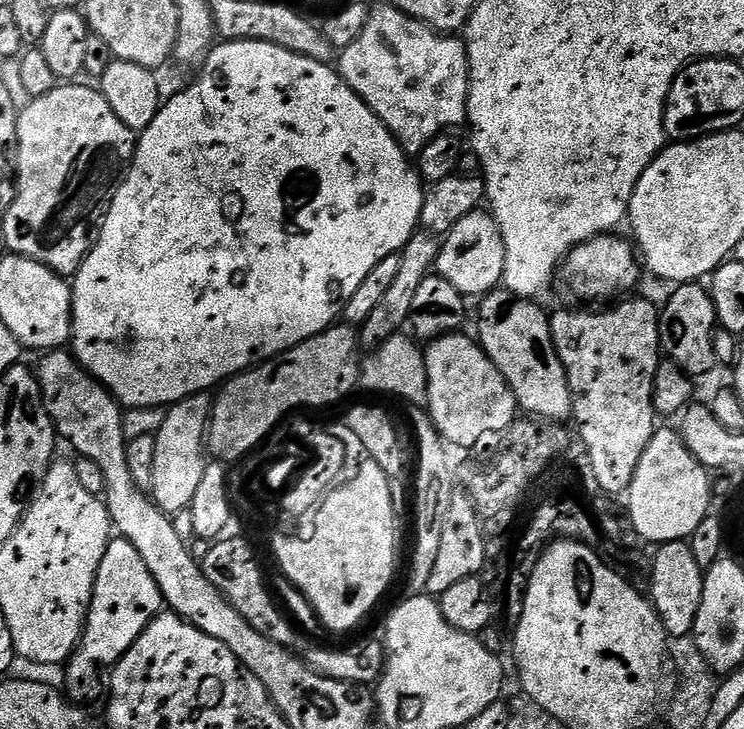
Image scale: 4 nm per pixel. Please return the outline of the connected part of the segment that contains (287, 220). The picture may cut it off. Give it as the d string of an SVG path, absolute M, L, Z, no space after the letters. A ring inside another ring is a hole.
M230 40L217 43L207 53L203 64L204 69L201 70L200 77L189 88L184 88L181 92L174 93L169 100L167 97L161 103L154 122L150 122L150 126L146 126L146 130L139 133L136 140L136 152L132 156L132 163L129 164L120 185L116 187L114 198L110 202L108 211L104 214L102 223L99 225L98 235L95 237L91 250L88 251L88 257L82 262L82 266L76 271L76 275L70 284L72 290L71 351L74 353L76 361L103 388L108 389L109 394L116 399L117 404L128 410L133 408L164 408L165 406L176 404L180 400L185 400L187 396L193 396L199 392L208 392L217 386L223 385L231 380L232 377L239 376L241 372L247 372L249 368L261 362L267 362L284 352L289 352L294 346L298 346L302 342L322 334L343 317L346 302L350 302L350 298L354 298L354 294L358 291L358 286L362 286L362 282L366 282L370 270L374 270L374 266L378 266L378 262L382 262L382 258L395 256L403 252L410 242L410 238L416 235L421 227L420 215L422 214L426 188L421 181L419 171L414 167L413 161L408 153L405 152L404 147L390 134L388 127L376 117L374 110L370 110L370 106L366 106L366 102L360 95L343 80L335 67L317 60L311 60L305 56L299 56L282 46L271 44L270 42L262 42L261 40Z

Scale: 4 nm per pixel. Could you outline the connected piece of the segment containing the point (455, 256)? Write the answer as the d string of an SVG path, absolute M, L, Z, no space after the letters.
M477 210L466 214L447 236L443 237L440 252L436 255L435 275L446 278L450 286L458 289L465 298L483 298L501 287L506 266L506 246L498 230L498 222L491 211Z

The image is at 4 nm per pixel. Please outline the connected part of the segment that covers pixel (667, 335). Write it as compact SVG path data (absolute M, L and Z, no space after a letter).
M703 283L679 285L660 312L660 346L663 355L693 378L707 374L717 367L713 335L718 327L711 291Z

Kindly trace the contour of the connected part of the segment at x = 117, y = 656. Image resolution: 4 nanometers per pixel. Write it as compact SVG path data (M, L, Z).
M109 539L106 554L102 554L102 566L98 566L92 601L88 607L88 616L84 619L84 633L80 635L80 645L63 669L62 688L68 699L84 706L87 705L87 700L94 699L99 692L101 695L100 668L108 670L115 666L124 657L126 650L130 650L130 646L138 642L142 630L146 630L149 622L159 616L164 607L158 582L154 582L154 574L146 570L142 554L138 554L138 550L134 550L128 540Z

